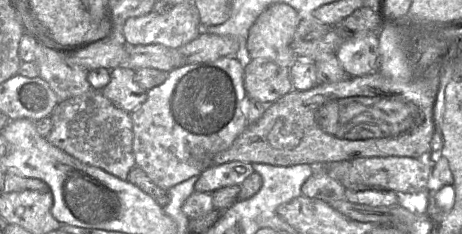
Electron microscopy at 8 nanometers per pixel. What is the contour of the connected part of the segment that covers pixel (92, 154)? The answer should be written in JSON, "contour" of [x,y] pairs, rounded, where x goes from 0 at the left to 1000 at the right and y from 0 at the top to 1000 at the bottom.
{"contour":[[[197,376],[193,389],[130,432],[108,491],[113,556],[102,603],[173,692],[212,714],[262,769],[275,769],[286,718],[294,705],[288,645],[288,551],[284,487],[251,453],[232,423],[219,385]]]}

